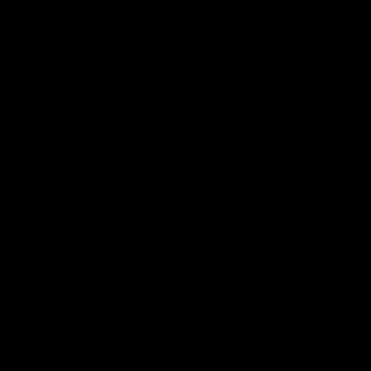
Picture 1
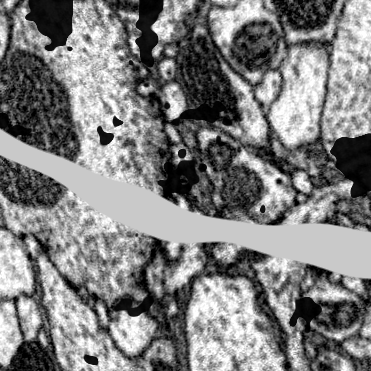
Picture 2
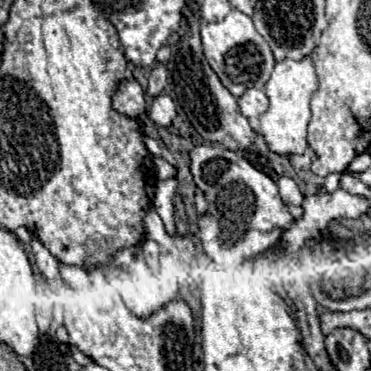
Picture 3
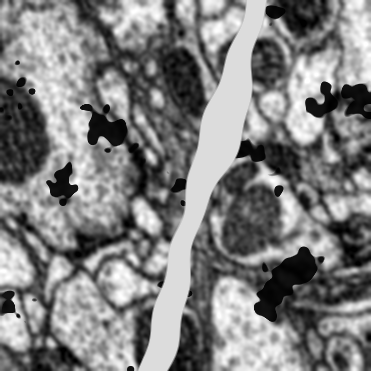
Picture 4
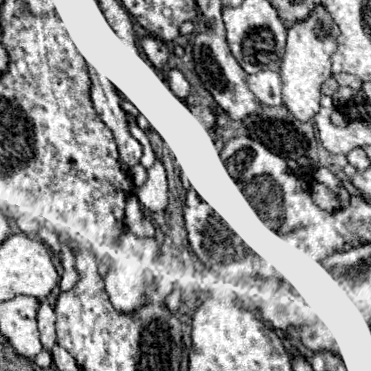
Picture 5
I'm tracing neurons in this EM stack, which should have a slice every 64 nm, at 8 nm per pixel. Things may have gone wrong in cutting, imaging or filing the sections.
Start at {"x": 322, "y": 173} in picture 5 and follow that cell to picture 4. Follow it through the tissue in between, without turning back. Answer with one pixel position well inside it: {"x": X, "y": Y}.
{"x": 342, "y": 206}

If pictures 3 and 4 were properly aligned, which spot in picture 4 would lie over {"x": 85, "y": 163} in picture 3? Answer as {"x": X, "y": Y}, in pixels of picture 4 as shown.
{"x": 79, "y": 159}

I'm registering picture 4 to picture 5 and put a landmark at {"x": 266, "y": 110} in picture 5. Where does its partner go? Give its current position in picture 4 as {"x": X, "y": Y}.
{"x": 270, "y": 130}

